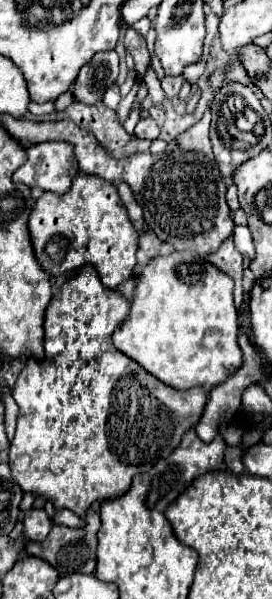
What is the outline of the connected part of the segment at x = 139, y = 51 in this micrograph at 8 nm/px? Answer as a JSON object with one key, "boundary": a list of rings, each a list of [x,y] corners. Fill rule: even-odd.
{"boundary":[[[129,27],[127,33],[125,33],[125,49],[127,49],[127,53],[131,53],[131,57],[133,57],[133,61],[135,61],[137,79],[141,81],[143,75],[145,75],[145,69],[147,69],[147,65],[149,65],[151,55],[149,55],[149,51],[147,51],[147,47],[145,47],[145,39],[143,39],[135,29],[131,29],[131,27]]]}

